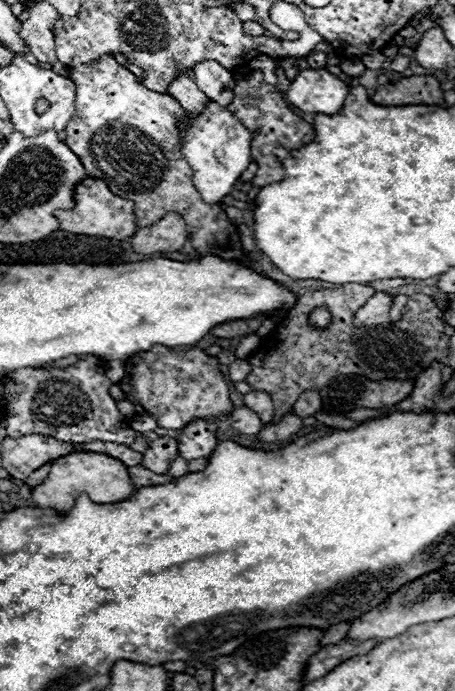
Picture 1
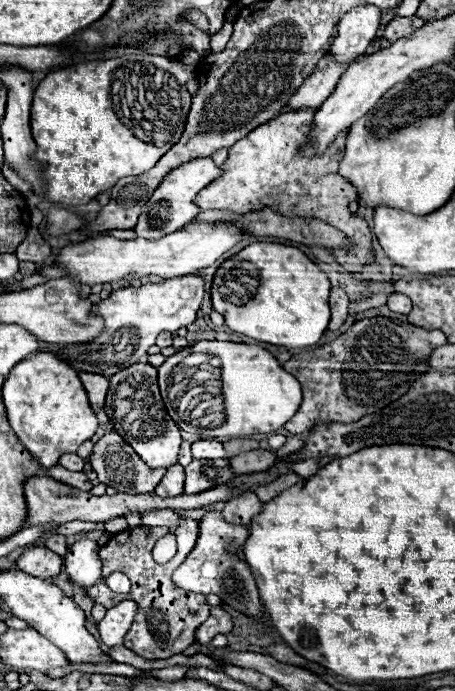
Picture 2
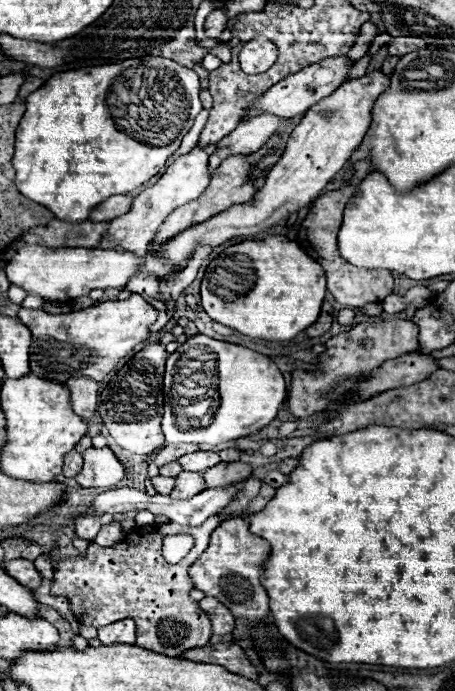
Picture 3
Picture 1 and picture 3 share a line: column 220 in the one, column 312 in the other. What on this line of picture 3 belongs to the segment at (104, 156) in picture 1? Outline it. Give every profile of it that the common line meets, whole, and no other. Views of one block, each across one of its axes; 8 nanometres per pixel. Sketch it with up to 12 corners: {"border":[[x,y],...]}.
{"border":[[356,186],[322,194],[300,224],[298,244],[348,308],[382,302],[388,270],[342,260],[336,236]]}

